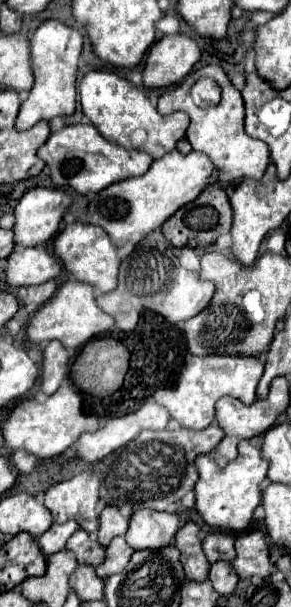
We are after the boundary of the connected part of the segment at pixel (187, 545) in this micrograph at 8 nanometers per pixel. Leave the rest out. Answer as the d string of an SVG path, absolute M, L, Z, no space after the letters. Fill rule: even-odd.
M187 522L177 534L175 544L183 552L183 568L191 580L207 580L209 576L209 560L203 552L203 540L199 536L199 526L195 522Z

